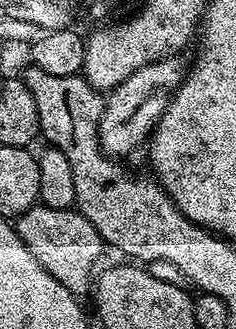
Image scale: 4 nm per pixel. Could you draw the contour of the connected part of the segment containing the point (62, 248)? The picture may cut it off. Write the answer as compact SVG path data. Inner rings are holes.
M36 203L20 217L17 217L18 236L32 250L38 262L58 282L75 294L89 293L92 288L92 277L95 275L94 263L102 256L104 242L81 212L64 208L49 208L47 204Z

